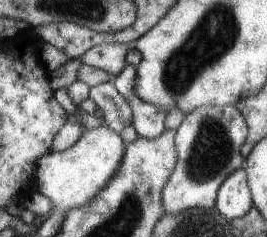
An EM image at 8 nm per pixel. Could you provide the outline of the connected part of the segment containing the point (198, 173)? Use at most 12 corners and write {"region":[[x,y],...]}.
{"region":[[238,104],[188,114],[165,216],[215,208],[246,165]]}

